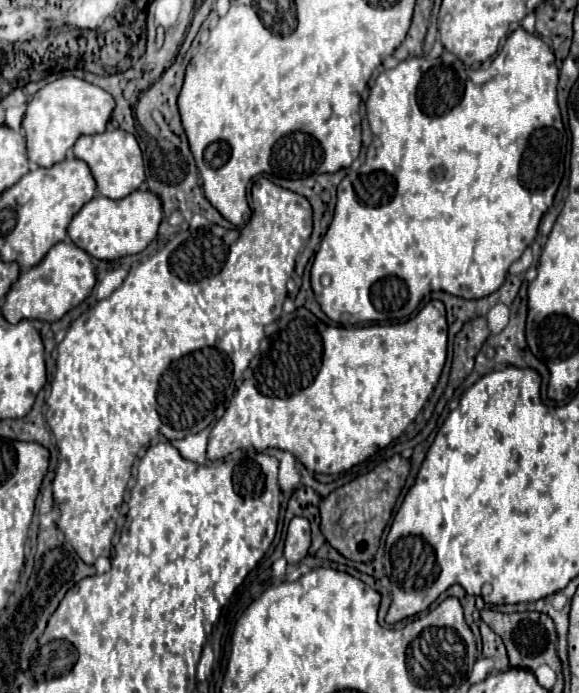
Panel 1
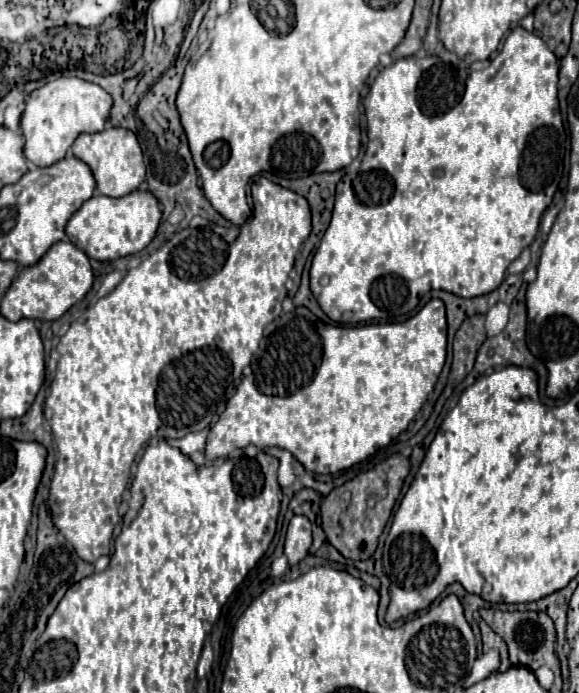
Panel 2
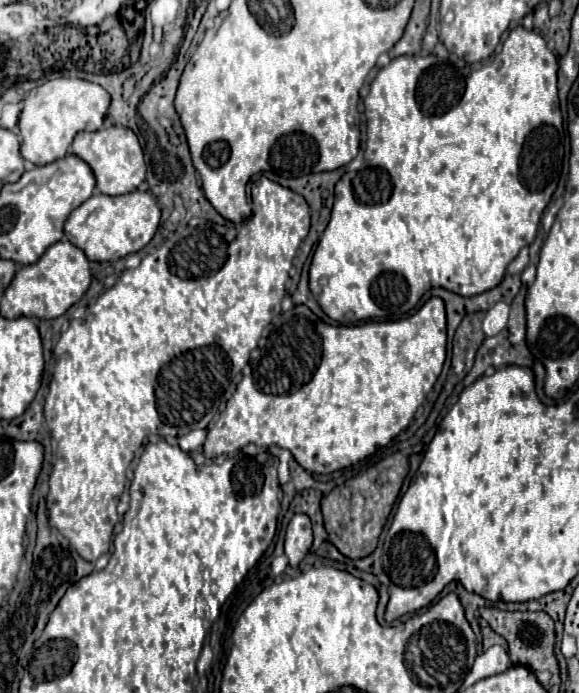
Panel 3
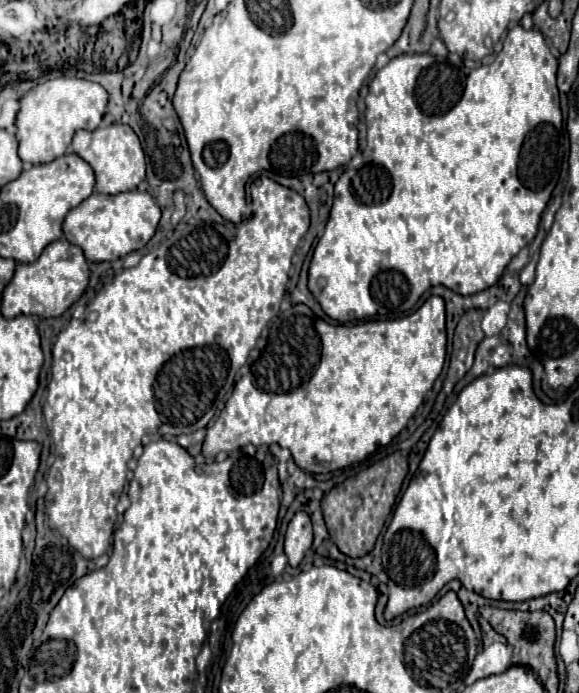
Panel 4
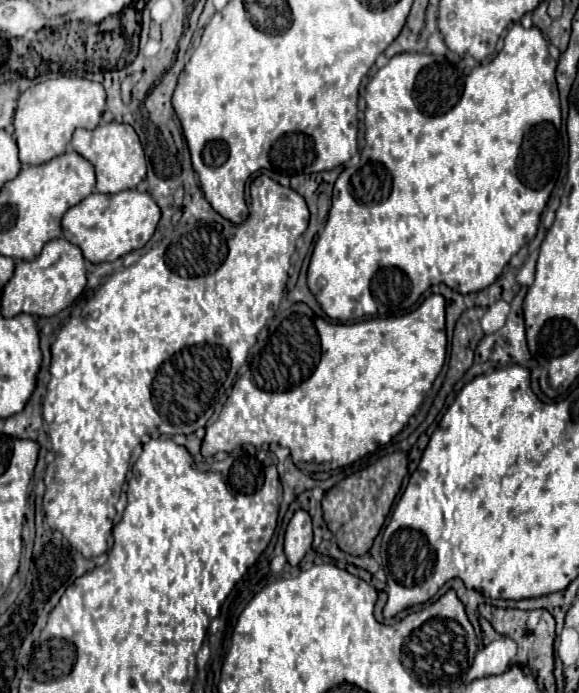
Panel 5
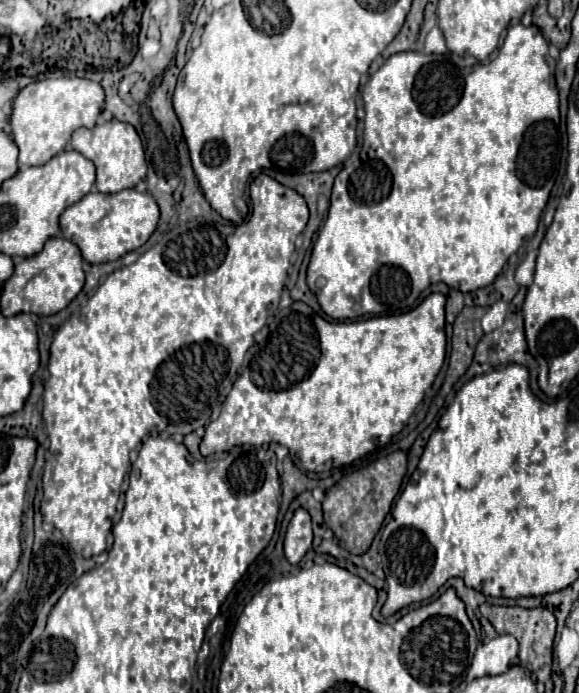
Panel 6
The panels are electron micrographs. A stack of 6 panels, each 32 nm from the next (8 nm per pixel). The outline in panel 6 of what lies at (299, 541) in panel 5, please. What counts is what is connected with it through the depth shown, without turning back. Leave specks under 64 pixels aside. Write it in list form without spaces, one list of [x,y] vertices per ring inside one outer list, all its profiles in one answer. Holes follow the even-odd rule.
[[[298,508],[284,536],[284,556],[292,566],[296,566],[302,560],[302,556],[310,550],[310,546],[312,546],[310,514],[304,508]]]

